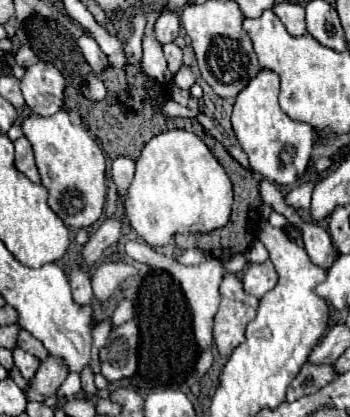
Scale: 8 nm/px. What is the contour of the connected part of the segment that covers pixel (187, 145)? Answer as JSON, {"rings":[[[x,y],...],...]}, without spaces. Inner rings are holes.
{"rings":[[[168,130],[154,136],[142,150],[140,158],[136,160],[136,174],[134,182],[128,188],[128,196],[124,202],[126,218],[130,226],[138,232],[138,236],[150,246],[164,246],[180,234],[206,234],[218,230],[228,224],[230,208],[234,202],[232,182],[220,162],[214,158],[210,148],[198,138],[194,132],[188,130]]]}

